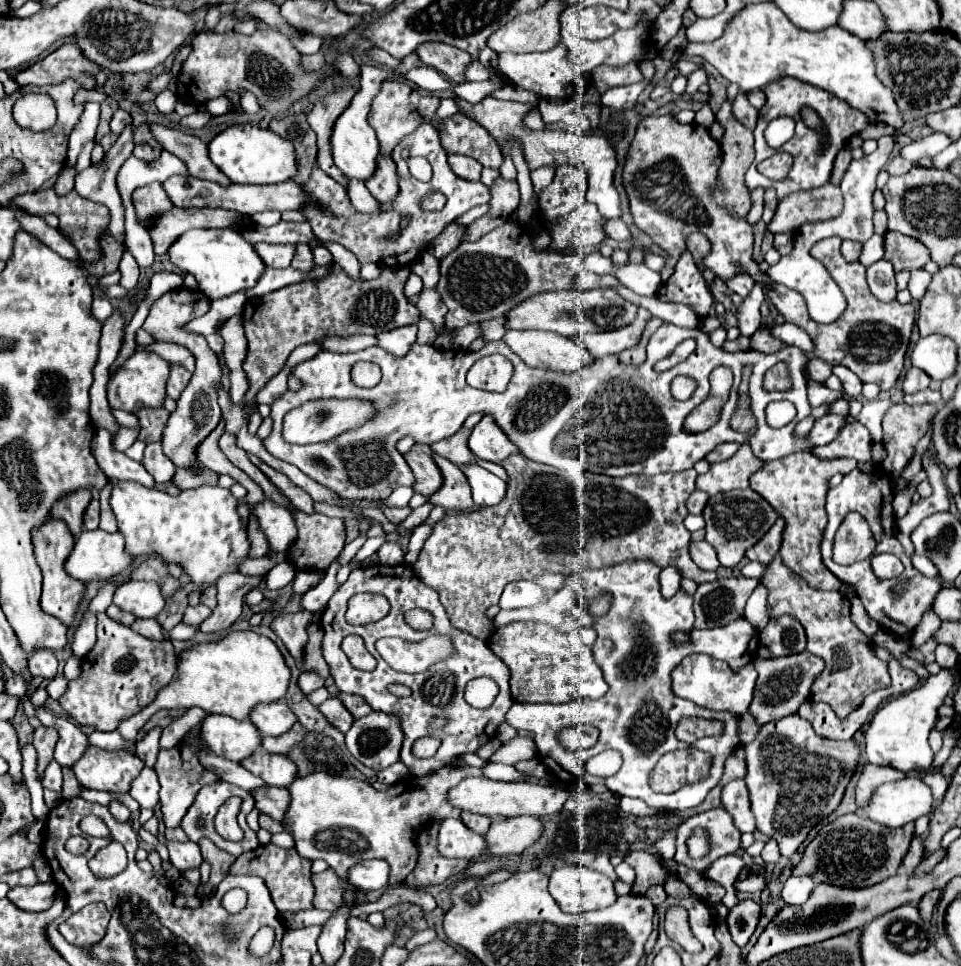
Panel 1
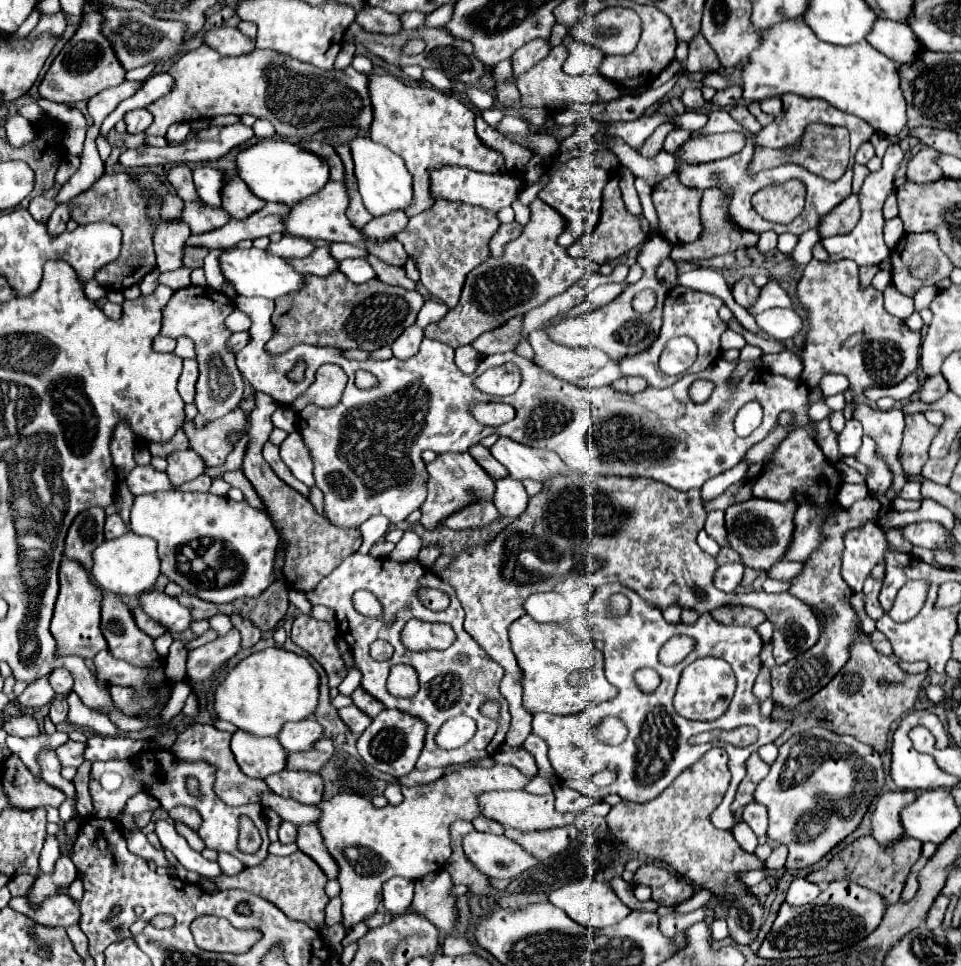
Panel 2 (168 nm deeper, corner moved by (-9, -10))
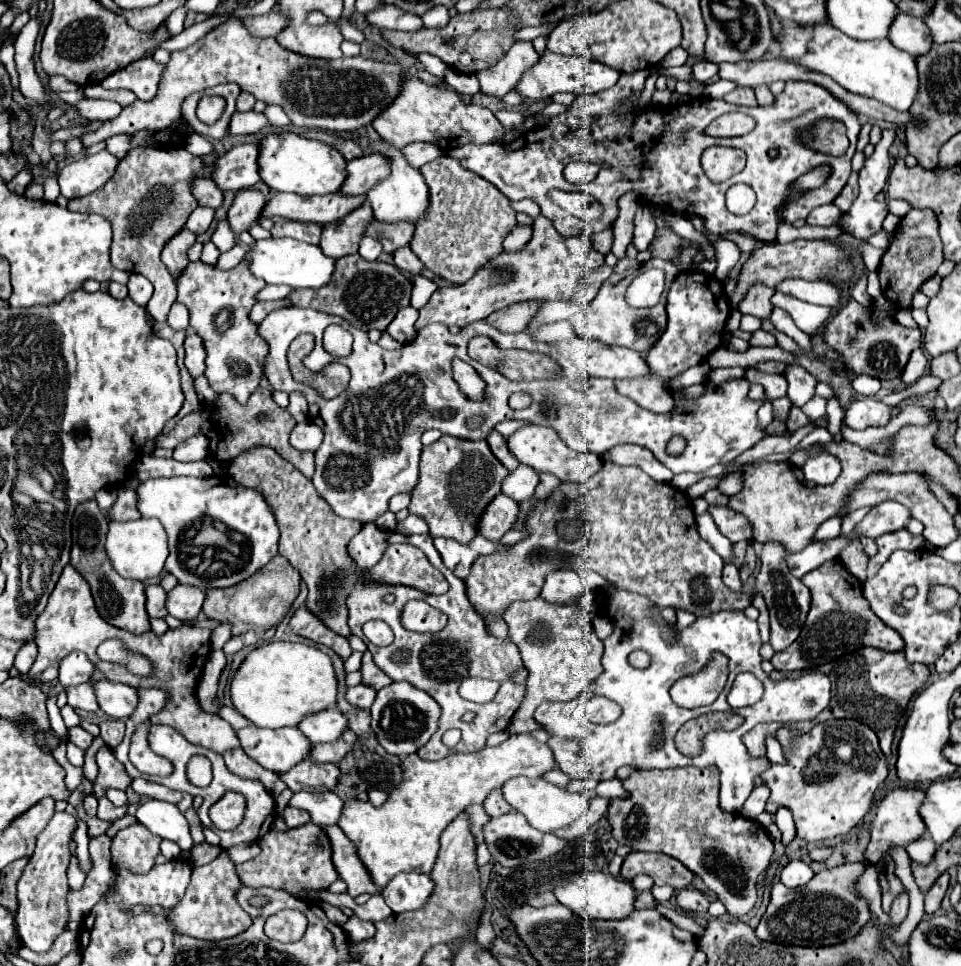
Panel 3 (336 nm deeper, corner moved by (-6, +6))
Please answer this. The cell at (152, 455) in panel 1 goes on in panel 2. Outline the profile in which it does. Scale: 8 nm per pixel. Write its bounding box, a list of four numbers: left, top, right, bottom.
[166,450,206,486]

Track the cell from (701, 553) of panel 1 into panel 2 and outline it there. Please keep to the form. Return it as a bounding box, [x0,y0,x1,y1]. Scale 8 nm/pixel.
[714,564,744,592]

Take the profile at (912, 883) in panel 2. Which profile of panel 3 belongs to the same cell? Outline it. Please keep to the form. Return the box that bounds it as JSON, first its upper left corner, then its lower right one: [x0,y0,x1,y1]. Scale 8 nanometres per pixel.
[889,890,909,924]

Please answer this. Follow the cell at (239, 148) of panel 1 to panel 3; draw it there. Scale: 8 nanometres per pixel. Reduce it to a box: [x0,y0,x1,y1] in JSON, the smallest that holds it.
[257,132,347,196]

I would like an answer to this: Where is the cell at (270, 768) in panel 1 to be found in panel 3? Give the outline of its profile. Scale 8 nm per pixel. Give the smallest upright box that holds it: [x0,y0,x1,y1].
[279,758,341,792]

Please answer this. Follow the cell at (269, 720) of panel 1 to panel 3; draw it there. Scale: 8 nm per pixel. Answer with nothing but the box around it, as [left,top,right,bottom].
[297,708,347,742]

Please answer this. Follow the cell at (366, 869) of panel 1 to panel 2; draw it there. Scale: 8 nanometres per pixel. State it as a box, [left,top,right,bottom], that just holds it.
[384,878,414,916]

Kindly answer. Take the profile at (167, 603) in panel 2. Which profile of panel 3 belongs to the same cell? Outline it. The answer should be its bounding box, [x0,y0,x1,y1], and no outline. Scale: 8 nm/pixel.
[167,584,205,622]

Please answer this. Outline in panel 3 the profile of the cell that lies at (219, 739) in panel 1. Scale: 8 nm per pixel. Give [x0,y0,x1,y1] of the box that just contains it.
[237,724,309,772]

